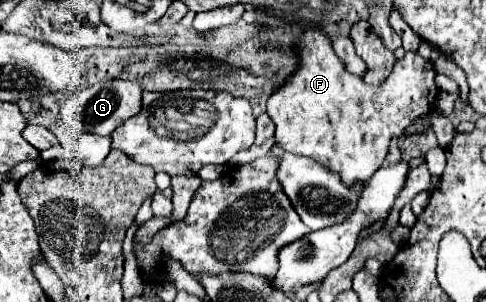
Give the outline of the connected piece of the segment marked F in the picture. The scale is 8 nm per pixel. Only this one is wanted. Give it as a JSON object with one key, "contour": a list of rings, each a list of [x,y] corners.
{"contour":[[[308,29],[302,35],[298,55],[300,69],[268,99],[268,115],[276,125],[276,143],[284,151],[312,157],[316,163],[330,167],[332,173],[340,175],[346,187],[352,187],[354,183],[364,185],[384,163],[390,139],[394,135],[404,135],[406,127],[412,125],[412,121],[416,121],[418,117],[429,113],[434,101],[437,101],[438,88],[434,83],[434,65],[414,51],[406,53],[402,59],[396,61],[392,73],[382,83],[382,87],[366,87],[360,77],[348,73],[338,55],[334,53],[332,43],[318,29]]]}

